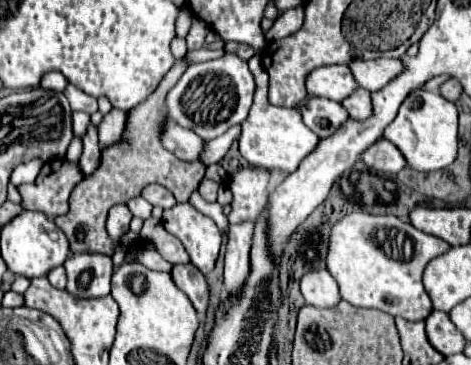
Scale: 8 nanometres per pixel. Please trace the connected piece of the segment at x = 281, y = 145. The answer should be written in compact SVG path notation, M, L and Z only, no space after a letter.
M253 56L249 60L249 68L255 76L257 82L257 92L255 92L255 102L249 110L247 120L241 124L241 136L239 136L239 152L241 156L257 168L267 168L267 170L283 170L287 174L295 172L299 162L315 148L319 138L303 124L303 118L299 116L299 110L295 108L279 108L269 104L267 100L267 72L261 64L259 56Z

